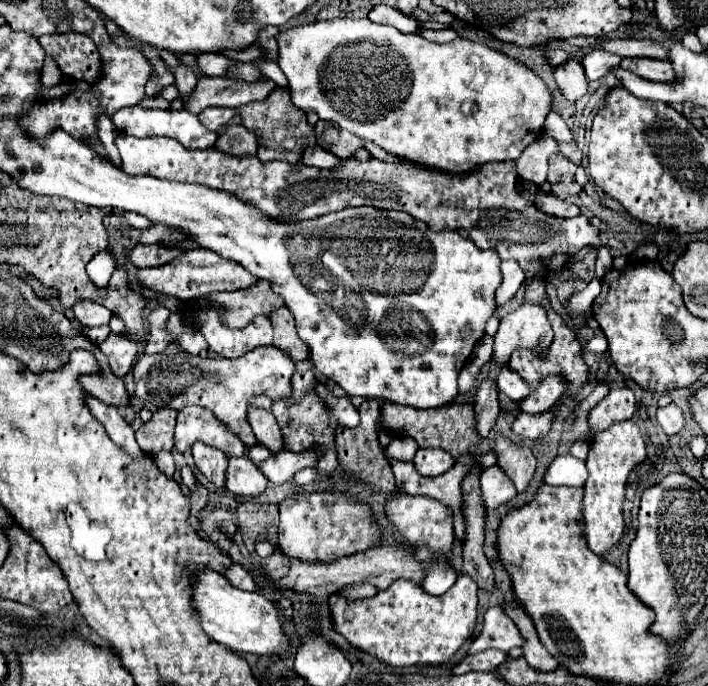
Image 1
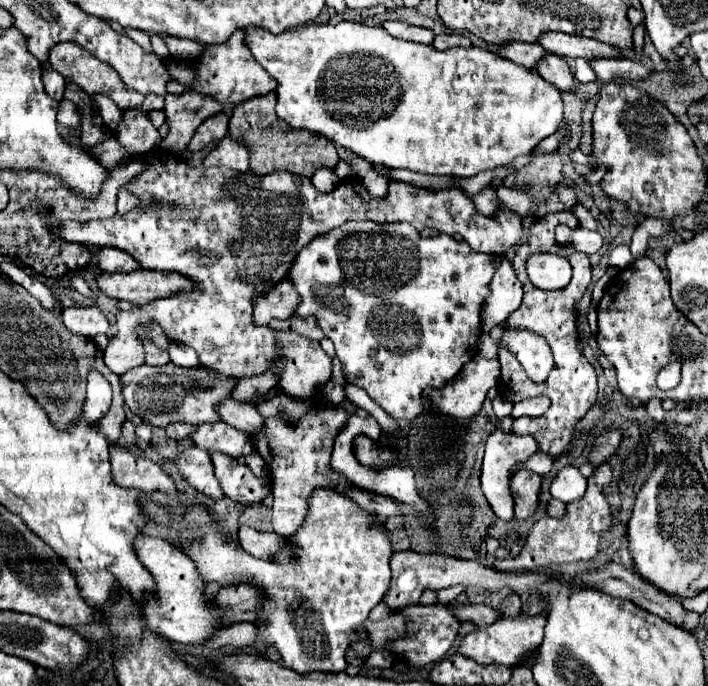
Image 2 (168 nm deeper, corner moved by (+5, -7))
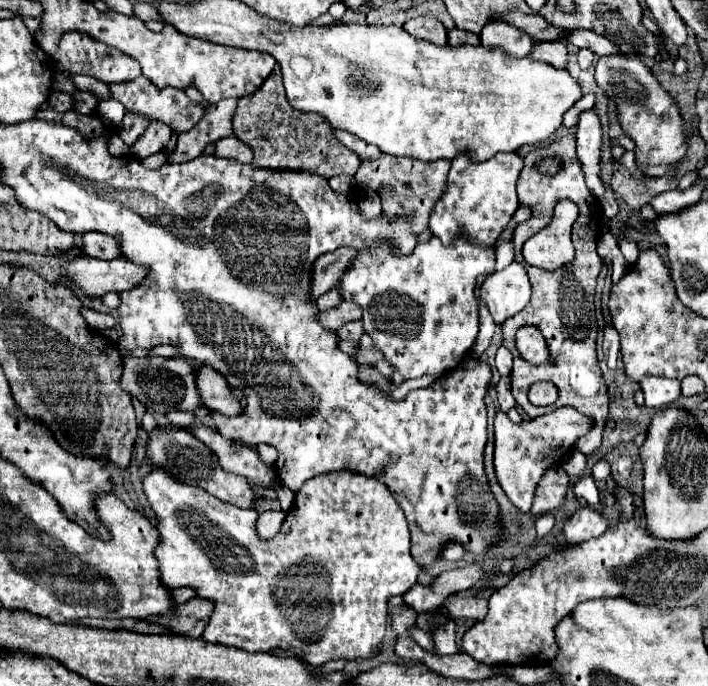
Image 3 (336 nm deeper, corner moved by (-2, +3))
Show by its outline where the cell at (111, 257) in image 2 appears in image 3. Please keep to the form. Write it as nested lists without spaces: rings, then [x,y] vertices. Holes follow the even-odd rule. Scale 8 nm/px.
[[[87,232],[83,234],[83,244],[87,256],[91,258],[99,258],[99,260],[121,258],[121,248],[117,246],[117,240],[113,236],[101,232]]]

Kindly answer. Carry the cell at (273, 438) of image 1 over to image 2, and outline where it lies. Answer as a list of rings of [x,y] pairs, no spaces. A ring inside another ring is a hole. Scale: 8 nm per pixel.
[[[226,398],[218,404],[220,420],[242,432],[262,432],[262,416],[254,404]]]

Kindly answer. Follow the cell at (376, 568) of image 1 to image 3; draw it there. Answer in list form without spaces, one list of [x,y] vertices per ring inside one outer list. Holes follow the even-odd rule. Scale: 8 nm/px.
[[[191,598],[189,602],[177,606],[175,614],[151,618],[151,620],[171,628],[175,634],[201,638],[205,626],[209,624],[209,614],[213,614],[213,602],[205,602],[205,598]]]

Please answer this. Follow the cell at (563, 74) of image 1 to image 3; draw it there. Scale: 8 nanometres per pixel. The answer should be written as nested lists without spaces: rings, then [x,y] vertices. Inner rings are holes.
[[[553,40],[553,42],[537,42],[533,46],[533,52],[529,54],[535,60],[547,62],[555,68],[565,68],[569,54],[567,54],[567,46],[563,40]]]

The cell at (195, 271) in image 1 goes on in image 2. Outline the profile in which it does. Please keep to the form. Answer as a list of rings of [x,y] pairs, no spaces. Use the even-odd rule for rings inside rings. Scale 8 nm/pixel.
[[[134,270],[130,274],[98,274],[98,288],[116,300],[128,300],[132,304],[148,304],[158,296],[170,296],[178,290],[194,288],[192,280],[178,276],[176,272],[156,272],[156,270]]]

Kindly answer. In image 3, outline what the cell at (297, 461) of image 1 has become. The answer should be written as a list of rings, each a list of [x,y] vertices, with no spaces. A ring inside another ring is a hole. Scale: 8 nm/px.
[[[449,542],[443,548],[443,556],[449,560],[459,560],[463,554],[465,554],[465,548],[459,542]]]

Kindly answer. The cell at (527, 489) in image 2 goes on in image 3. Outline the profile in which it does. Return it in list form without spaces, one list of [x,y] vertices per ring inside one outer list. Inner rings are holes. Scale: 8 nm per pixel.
[[[551,466],[549,470],[545,470],[545,474],[541,476],[541,482],[537,484],[537,490],[535,490],[531,514],[539,516],[539,514],[559,508],[563,504],[567,486],[569,486],[569,476],[565,474],[565,470],[561,466]]]

